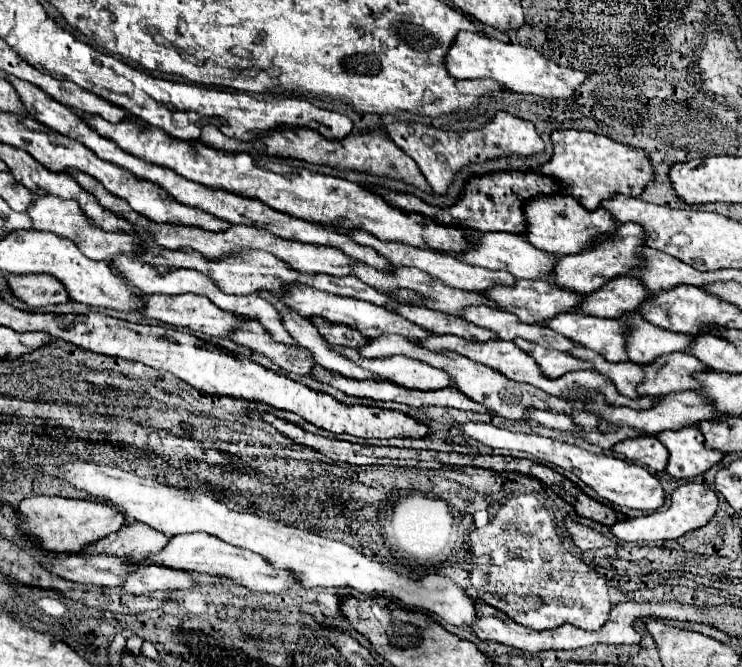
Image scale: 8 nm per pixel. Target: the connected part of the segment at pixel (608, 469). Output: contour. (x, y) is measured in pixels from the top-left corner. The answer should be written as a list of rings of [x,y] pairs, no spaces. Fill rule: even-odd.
[[[466,422],[466,424],[458,424],[458,432],[462,436],[468,436],[468,438],[480,442],[480,444],[490,446],[490,448],[526,452],[536,462],[568,470],[574,476],[578,476],[586,486],[590,486],[600,498],[604,498],[604,500],[608,500],[616,506],[628,506],[628,508],[636,508],[636,510],[656,510],[664,504],[664,490],[662,490],[660,482],[646,468],[642,468],[634,462],[628,462],[628,460],[622,460],[622,458],[616,458],[616,456],[592,454],[592,452],[582,450],[582,448],[578,448],[574,444],[568,444],[568,442],[560,442],[560,440],[544,438],[544,436],[536,436],[536,434],[510,432],[510,430],[504,430],[504,428],[496,428],[492,424]]]

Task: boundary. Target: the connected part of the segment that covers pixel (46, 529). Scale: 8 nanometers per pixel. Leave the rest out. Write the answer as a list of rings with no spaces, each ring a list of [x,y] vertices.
[[[62,496],[24,498],[18,506],[18,512],[24,516],[24,530],[30,540],[38,540],[38,544],[42,544],[46,552],[78,552],[86,544],[106,538],[112,532],[118,532],[126,522],[126,518],[112,506]]]

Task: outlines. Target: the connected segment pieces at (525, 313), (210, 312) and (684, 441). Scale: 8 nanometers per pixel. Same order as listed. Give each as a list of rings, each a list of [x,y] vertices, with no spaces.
[[[516,280],[516,284],[512,286],[492,286],[490,290],[482,294],[488,296],[488,300],[492,300],[498,310],[516,314],[522,322],[528,322],[528,324],[538,324],[560,312],[572,312],[576,304],[580,304],[582,300],[582,296],[574,292],[566,292],[564,288],[554,288],[554,284],[546,280]]]
[[[198,294],[144,296],[144,302],[146,302],[144,316],[160,320],[164,324],[172,324],[172,326],[180,326],[180,328],[190,328],[192,332],[204,332],[208,336],[230,336],[230,332],[234,332],[234,328],[238,328],[242,322],[248,320],[248,318],[242,318],[242,316],[234,316],[230,312],[222,312],[206,296],[198,296]]]
[[[694,426],[658,432],[656,436],[670,452],[666,472],[674,478],[696,478],[722,460],[722,452],[704,446],[704,436]]]

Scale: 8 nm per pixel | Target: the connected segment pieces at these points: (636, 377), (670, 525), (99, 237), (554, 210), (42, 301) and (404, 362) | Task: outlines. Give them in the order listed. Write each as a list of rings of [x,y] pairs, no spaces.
[[[576,346],[570,350],[570,354],[574,358],[582,358],[582,360],[588,360],[594,364],[594,370],[600,372],[602,376],[606,376],[614,386],[616,390],[626,396],[626,398],[636,398],[638,392],[636,392],[636,386],[642,382],[642,368],[634,362],[618,362],[618,364],[612,364],[608,360],[604,360],[600,354],[584,348],[584,346]]]
[[[686,482],[678,486],[672,492],[672,504],[668,510],[658,510],[648,516],[638,516],[638,518],[626,518],[620,520],[618,524],[610,526],[610,532],[624,542],[656,542],[656,540],[676,540],[686,532],[692,532],[704,524],[710,522],[718,508],[718,498],[716,492],[710,490],[706,484],[700,482]]]
[[[34,196],[34,200],[30,202],[30,208],[26,210],[32,218],[34,230],[46,230],[52,232],[56,236],[68,238],[72,240],[80,252],[92,260],[112,260],[112,256],[116,254],[142,254],[142,242],[152,240],[150,232],[146,232],[144,228],[138,228],[134,224],[134,232],[106,232],[102,228],[98,228],[80,208],[80,204],[76,200],[62,200],[58,196]]]
[[[570,196],[530,198],[524,204],[524,216],[526,216],[526,232],[522,234],[522,238],[554,256],[582,252],[598,234],[612,234],[616,230],[616,222],[610,216],[610,212],[606,212],[604,208],[586,210],[578,204],[578,200]]]
[[[28,274],[28,276],[8,276],[12,292],[22,298],[32,308],[44,308],[52,304],[68,302],[68,292],[50,274]]]
[[[334,348],[360,364],[362,368],[406,388],[416,390],[442,390],[454,386],[446,372],[438,372],[438,368],[430,368],[430,364],[422,364],[420,360],[410,360],[404,356],[390,356],[390,358],[362,358],[352,348]]]

